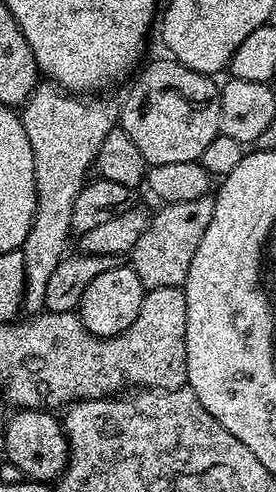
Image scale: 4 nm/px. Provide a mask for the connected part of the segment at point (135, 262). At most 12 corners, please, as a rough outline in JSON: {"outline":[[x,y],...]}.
{"outline":[[214,195],[159,208],[128,253],[146,291],[182,287]]}

